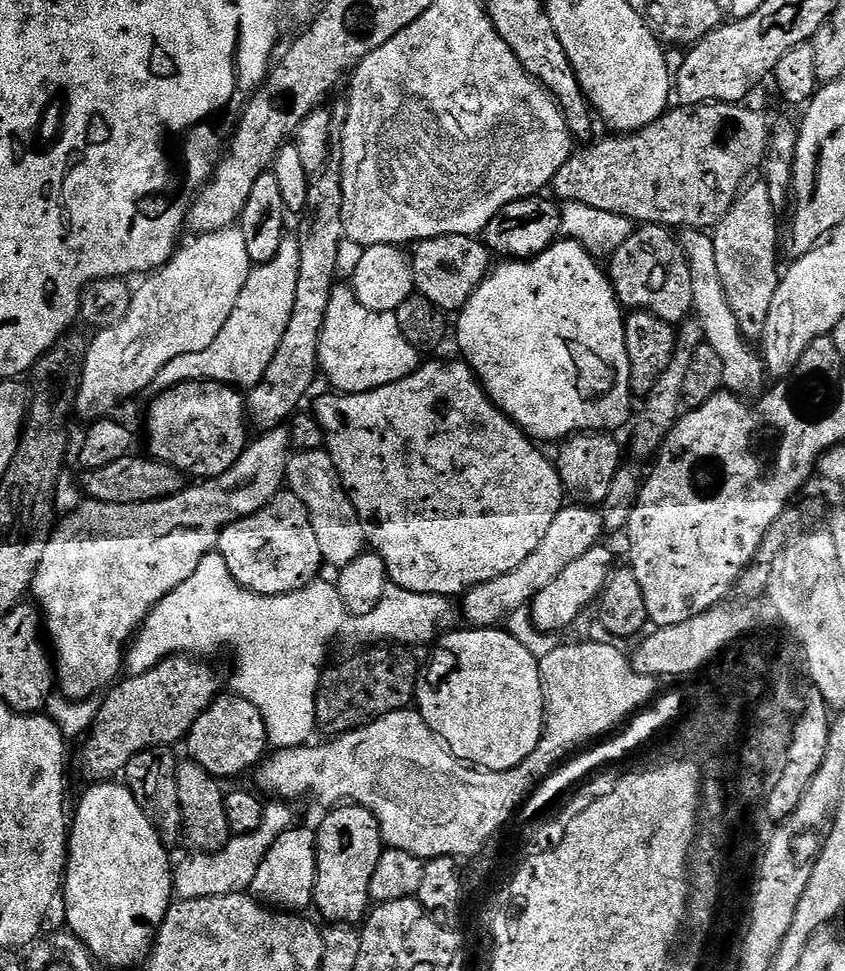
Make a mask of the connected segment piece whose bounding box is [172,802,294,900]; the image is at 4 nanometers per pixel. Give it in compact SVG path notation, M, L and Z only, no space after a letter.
M284 802L269 803L264 809L262 826L258 826L254 834L232 836L216 852L192 854L189 860L180 865L177 863L172 873L175 895L181 900L198 900L247 893L252 887L252 876L270 846L274 846L276 839L293 827L292 812L288 808L291 807Z

